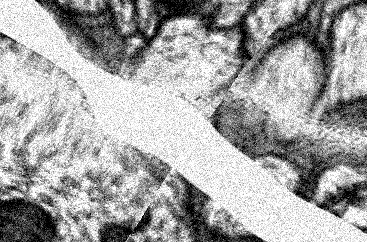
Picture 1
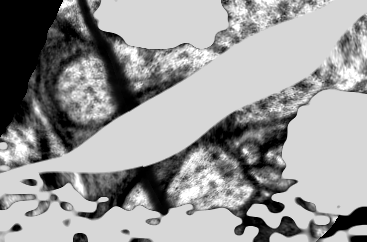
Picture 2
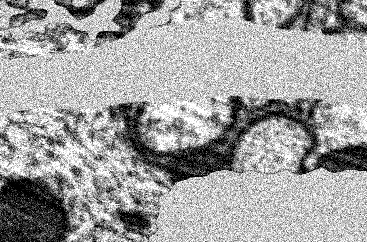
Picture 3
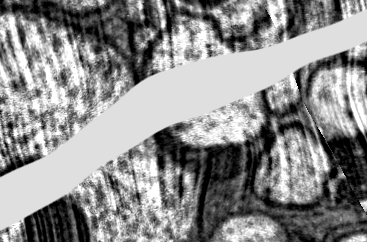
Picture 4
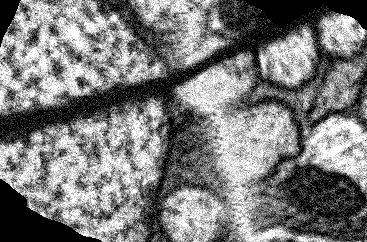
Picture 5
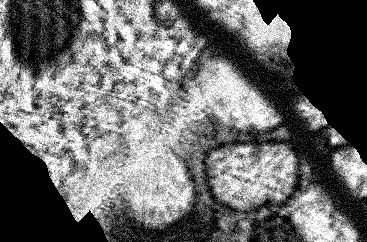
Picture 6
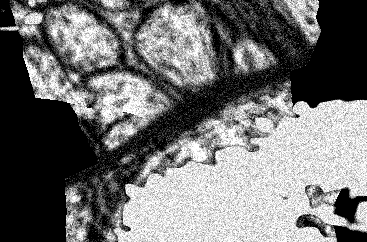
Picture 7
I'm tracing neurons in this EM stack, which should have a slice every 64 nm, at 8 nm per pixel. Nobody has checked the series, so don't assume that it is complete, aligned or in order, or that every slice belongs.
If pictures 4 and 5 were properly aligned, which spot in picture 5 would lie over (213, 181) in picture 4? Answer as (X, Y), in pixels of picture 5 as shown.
(181, 143)

